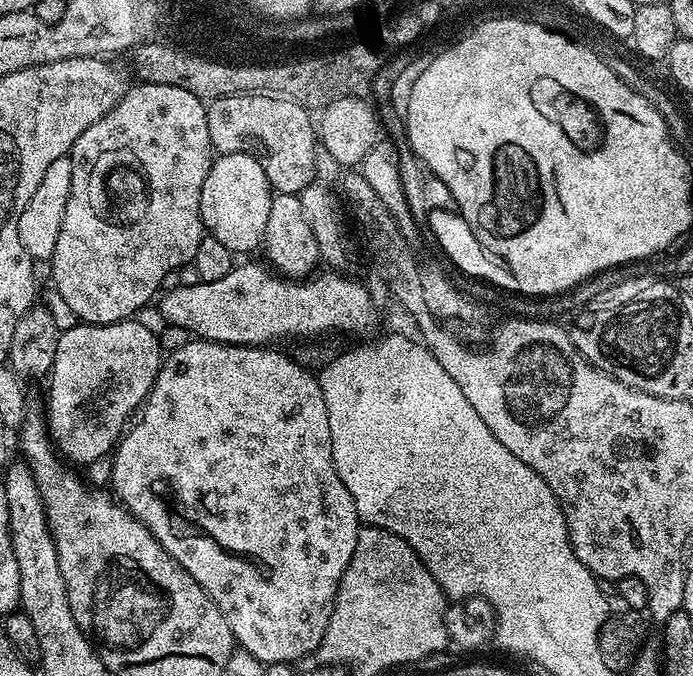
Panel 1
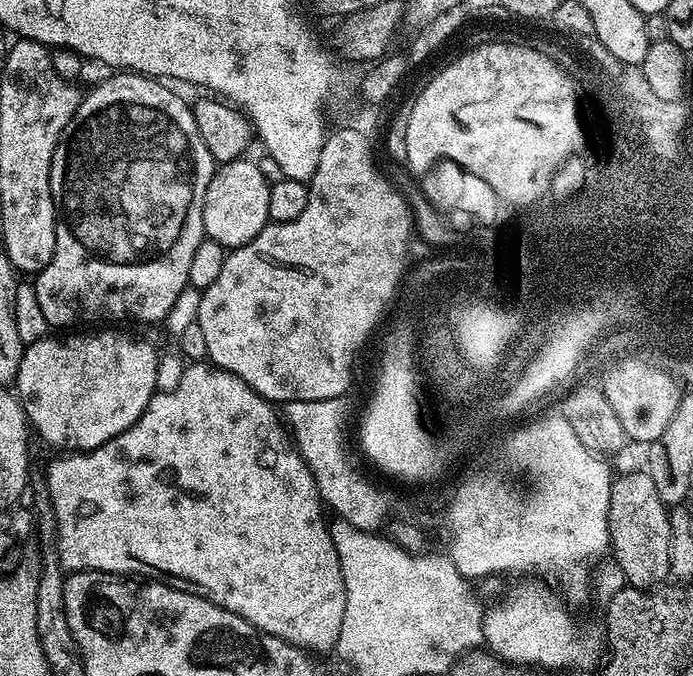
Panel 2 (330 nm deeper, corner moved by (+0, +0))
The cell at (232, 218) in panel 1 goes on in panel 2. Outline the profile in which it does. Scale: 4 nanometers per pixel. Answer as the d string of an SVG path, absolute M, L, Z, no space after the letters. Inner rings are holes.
M241 158L219 165L212 173L210 186L206 186L206 198L202 206L204 234L226 250L241 248L270 223L269 177L264 177L263 170L248 159Z

